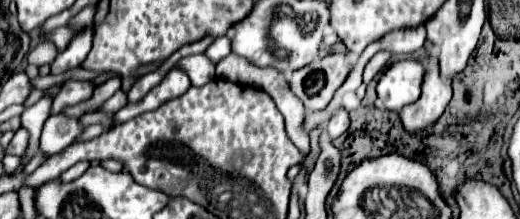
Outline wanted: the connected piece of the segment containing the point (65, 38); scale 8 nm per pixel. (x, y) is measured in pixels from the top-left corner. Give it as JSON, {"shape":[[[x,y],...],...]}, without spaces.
{"shape":[[[60,27],[60,29],[56,29],[52,35],[48,35],[48,39],[52,39],[52,41],[56,43],[58,51],[62,51],[62,49],[70,43],[70,37],[74,37],[74,31],[68,29],[68,27]]]}

